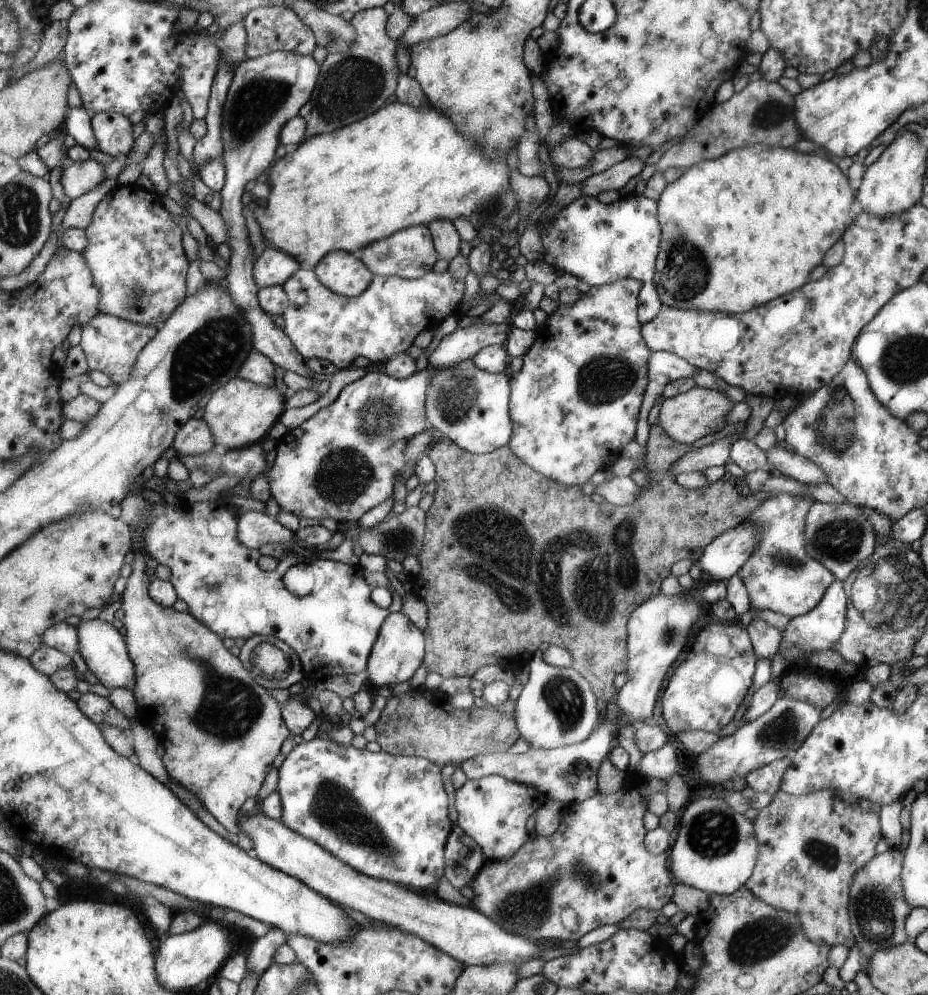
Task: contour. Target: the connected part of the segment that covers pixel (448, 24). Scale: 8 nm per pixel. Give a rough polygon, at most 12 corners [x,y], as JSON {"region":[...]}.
{"region":[[452,1],[421,12],[402,33],[401,44],[452,32],[472,13]]}

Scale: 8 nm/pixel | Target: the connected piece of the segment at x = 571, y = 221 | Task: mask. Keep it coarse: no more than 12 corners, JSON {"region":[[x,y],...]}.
{"region":[[578,197],[541,228],[542,261],[591,287],[640,281],[638,320],[653,279],[657,201]]}

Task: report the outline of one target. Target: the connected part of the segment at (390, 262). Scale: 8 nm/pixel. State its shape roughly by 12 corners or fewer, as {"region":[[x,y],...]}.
{"region":[[412,225],[360,250],[376,276],[424,276],[439,260],[432,232]]}

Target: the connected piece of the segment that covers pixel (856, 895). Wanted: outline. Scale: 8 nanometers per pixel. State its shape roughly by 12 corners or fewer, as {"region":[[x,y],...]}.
{"region":[[905,853],[874,855],[853,876],[849,917],[862,971],[909,942]]}

